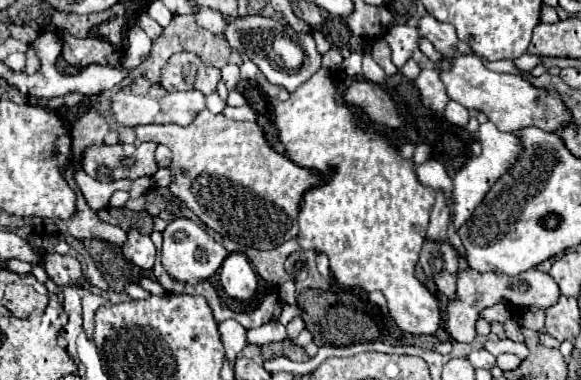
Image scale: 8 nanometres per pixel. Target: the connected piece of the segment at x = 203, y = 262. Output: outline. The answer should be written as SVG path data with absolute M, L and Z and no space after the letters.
M178 218L178 220L170 222L164 230L162 266L176 280L194 284L198 280L210 278L222 266L226 256L228 256L228 250L224 246L220 246L202 226L198 226L196 222L188 220L188 218Z

